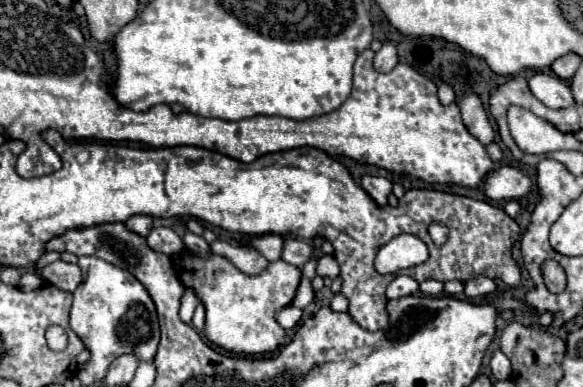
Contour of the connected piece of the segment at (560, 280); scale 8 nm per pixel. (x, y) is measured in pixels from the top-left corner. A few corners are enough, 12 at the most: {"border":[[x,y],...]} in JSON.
{"border":[[548,260],[542,266],[550,292],[562,292],[566,276],[560,264]]}

